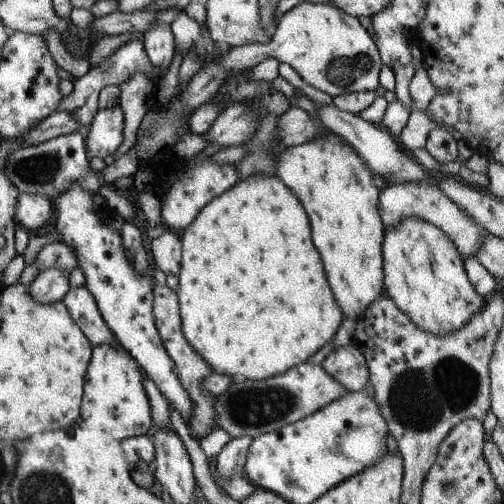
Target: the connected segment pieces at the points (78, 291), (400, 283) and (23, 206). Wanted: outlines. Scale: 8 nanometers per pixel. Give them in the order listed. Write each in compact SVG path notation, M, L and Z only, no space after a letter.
M85 285L69 288L62 301L91 346L107 343L114 347L113 334L103 322L94 298Z
M405 217L392 227L387 227L382 236L381 254L385 292L393 304L420 329L436 335L452 333L483 307L484 299L469 284L459 251L447 234L430 222L419 217Z
M20 193L16 202L14 222L27 230L37 230L53 214L51 200L43 195Z

